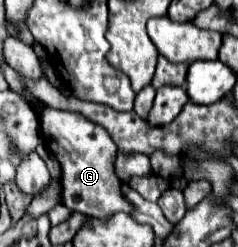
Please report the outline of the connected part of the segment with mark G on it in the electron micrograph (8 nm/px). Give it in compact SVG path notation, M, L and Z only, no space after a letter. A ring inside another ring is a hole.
M20 93L20 97L38 111L44 145L62 165L62 203L70 211L78 211L98 219L106 219L118 211L130 213L132 205L124 199L124 195L120 195L122 183L120 179L116 179L114 173L114 159L118 147L112 143L112 139L108 139L106 131L102 127L96 127L96 123L84 119L80 113L48 107L32 95Z

